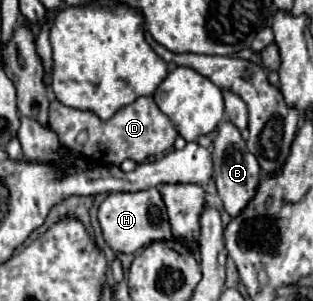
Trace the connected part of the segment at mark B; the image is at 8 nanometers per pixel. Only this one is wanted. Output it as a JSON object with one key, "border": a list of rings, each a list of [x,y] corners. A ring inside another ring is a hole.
{"border":[[[222,122],[218,126],[218,138],[214,140],[212,160],[214,160],[214,170],[216,170],[214,180],[216,180],[216,188],[218,188],[218,194],[222,198],[224,210],[232,218],[236,218],[246,208],[246,202],[250,202],[250,198],[254,198],[254,190],[258,190],[260,166],[258,166],[254,154],[248,152],[244,138],[240,136],[240,132],[238,132],[238,128],[234,124]]]}

